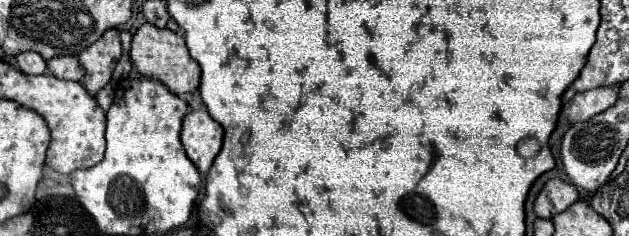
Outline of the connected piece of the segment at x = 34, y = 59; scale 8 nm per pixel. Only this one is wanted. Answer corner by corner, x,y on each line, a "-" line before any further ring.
20,53
20,55
16,55
16,61
18,61
18,67
22,73
28,73
28,75
46,73
46,61
36,53

